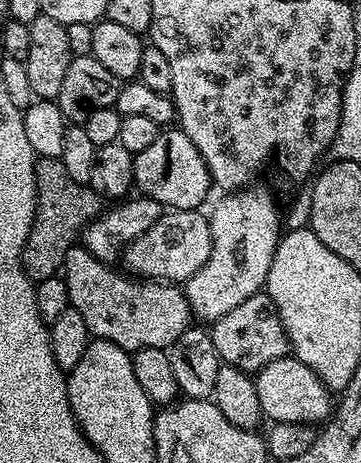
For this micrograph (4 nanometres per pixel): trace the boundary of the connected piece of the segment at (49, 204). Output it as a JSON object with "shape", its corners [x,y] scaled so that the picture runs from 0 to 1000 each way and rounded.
{"shape":[[[102,337],[97,346],[97,393],[102,395],[102,460],[64,531],[58,570],[80,603],[100,609],[161,594],[172,585],[191,536],[216,525],[219,503],[260,467],[285,456],[283,425],[244,397],[208,393],[186,376],[186,359],[155,337]]]}

